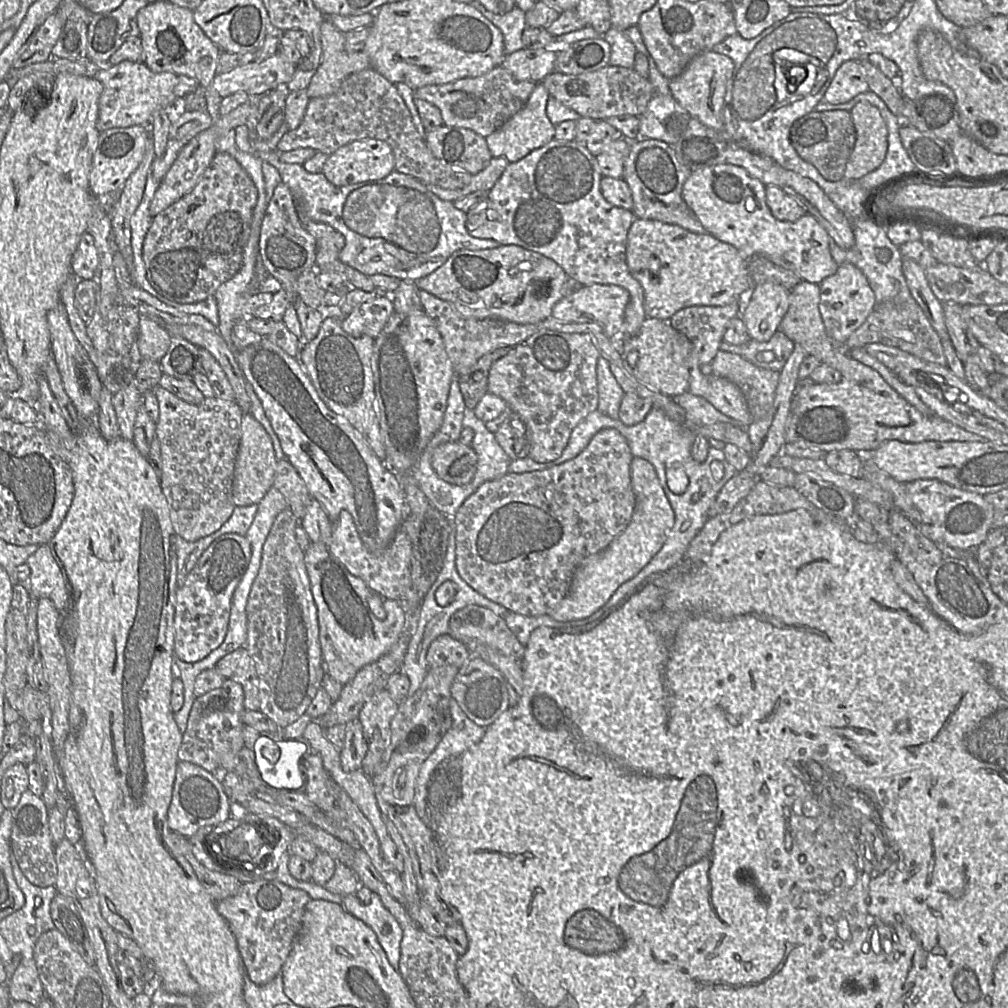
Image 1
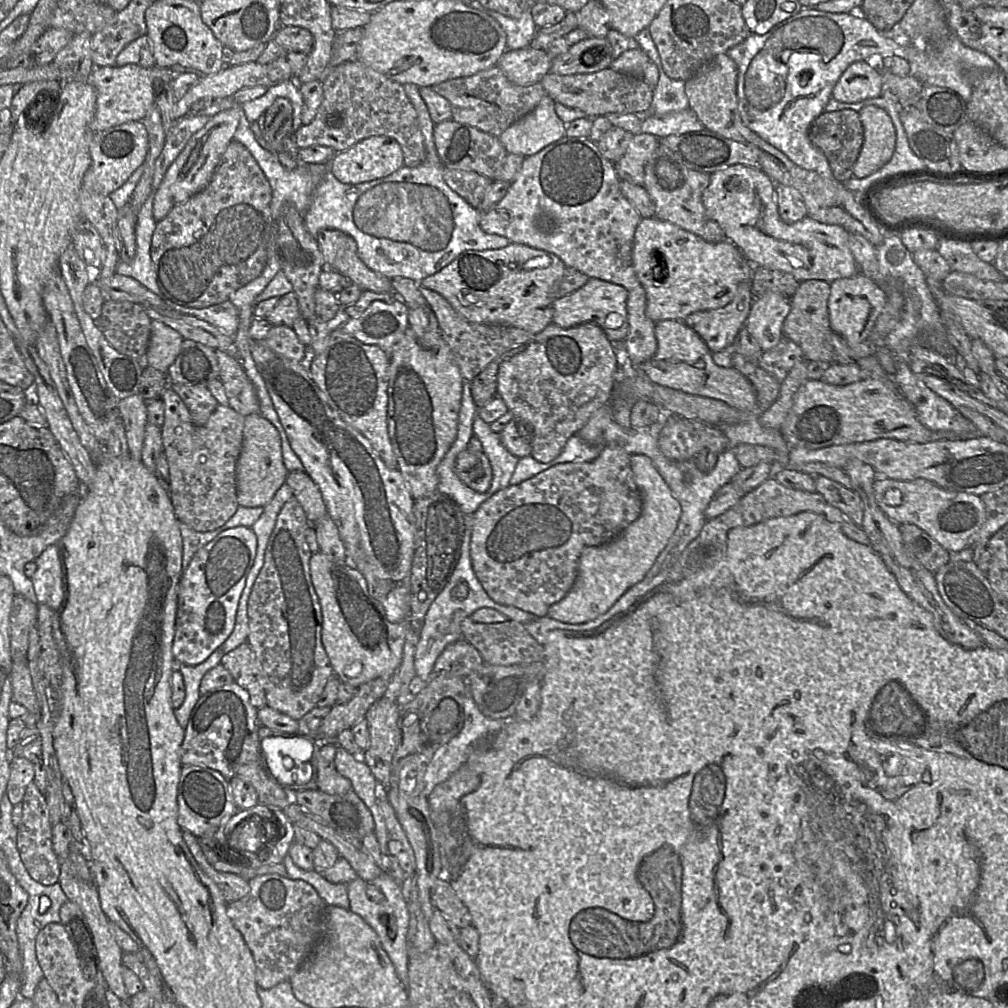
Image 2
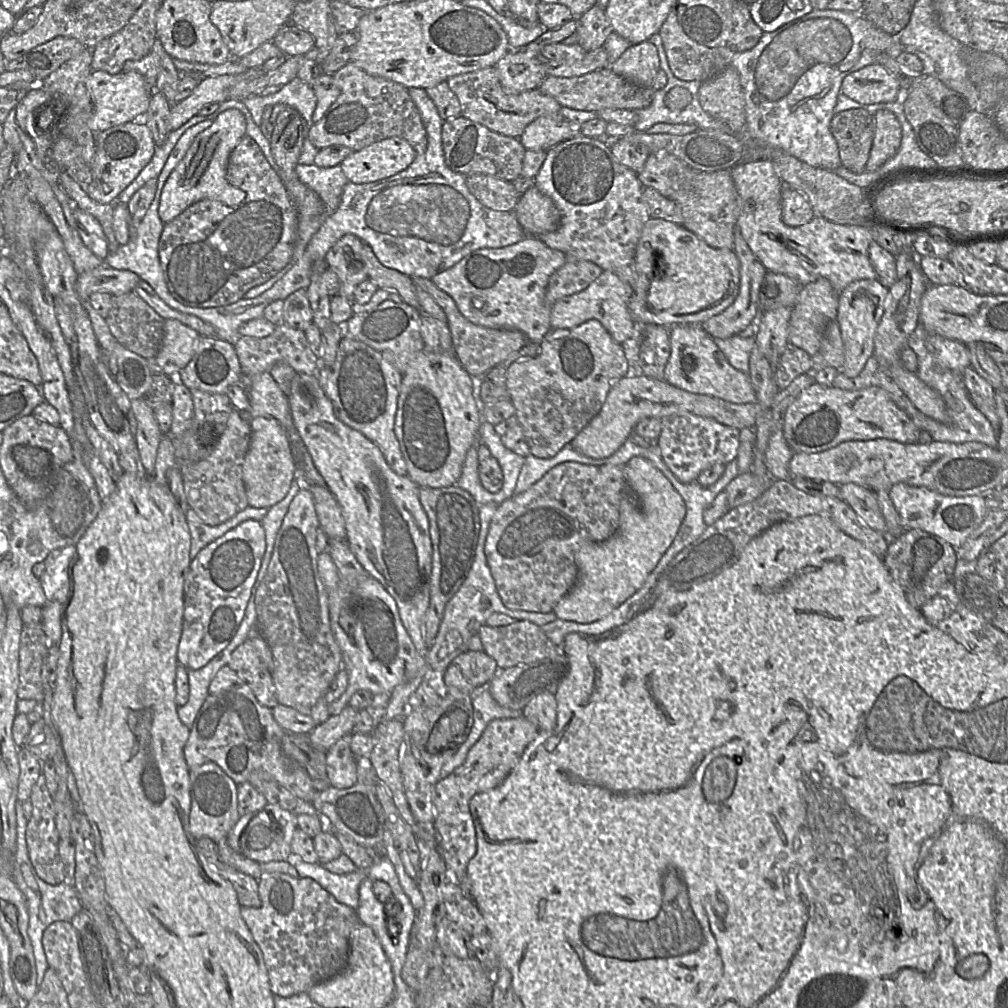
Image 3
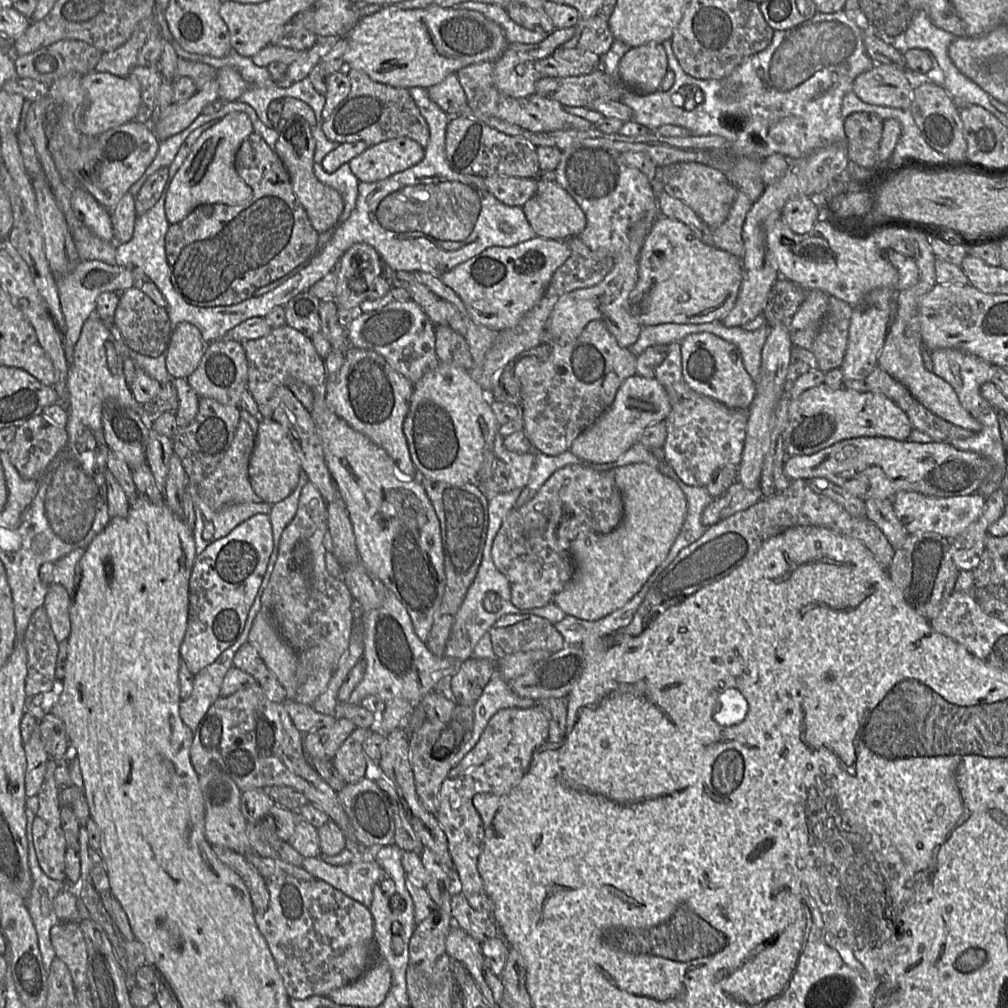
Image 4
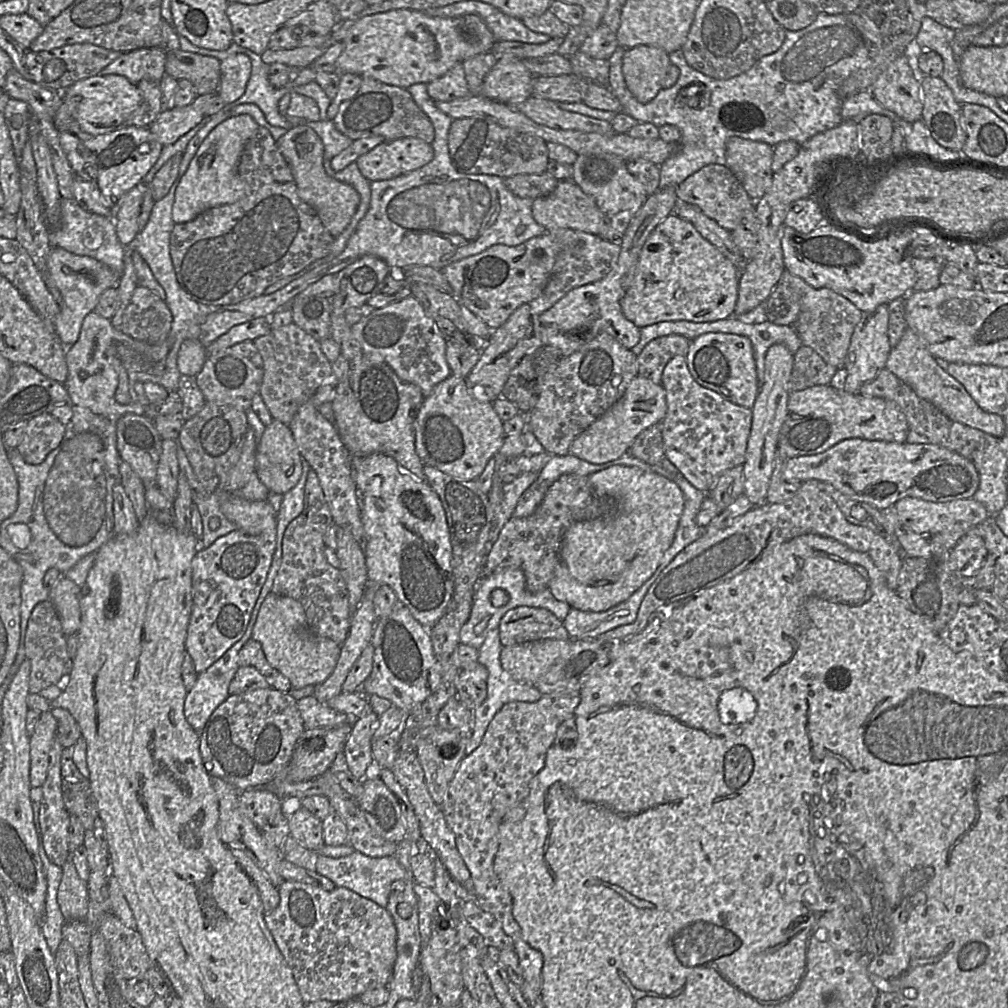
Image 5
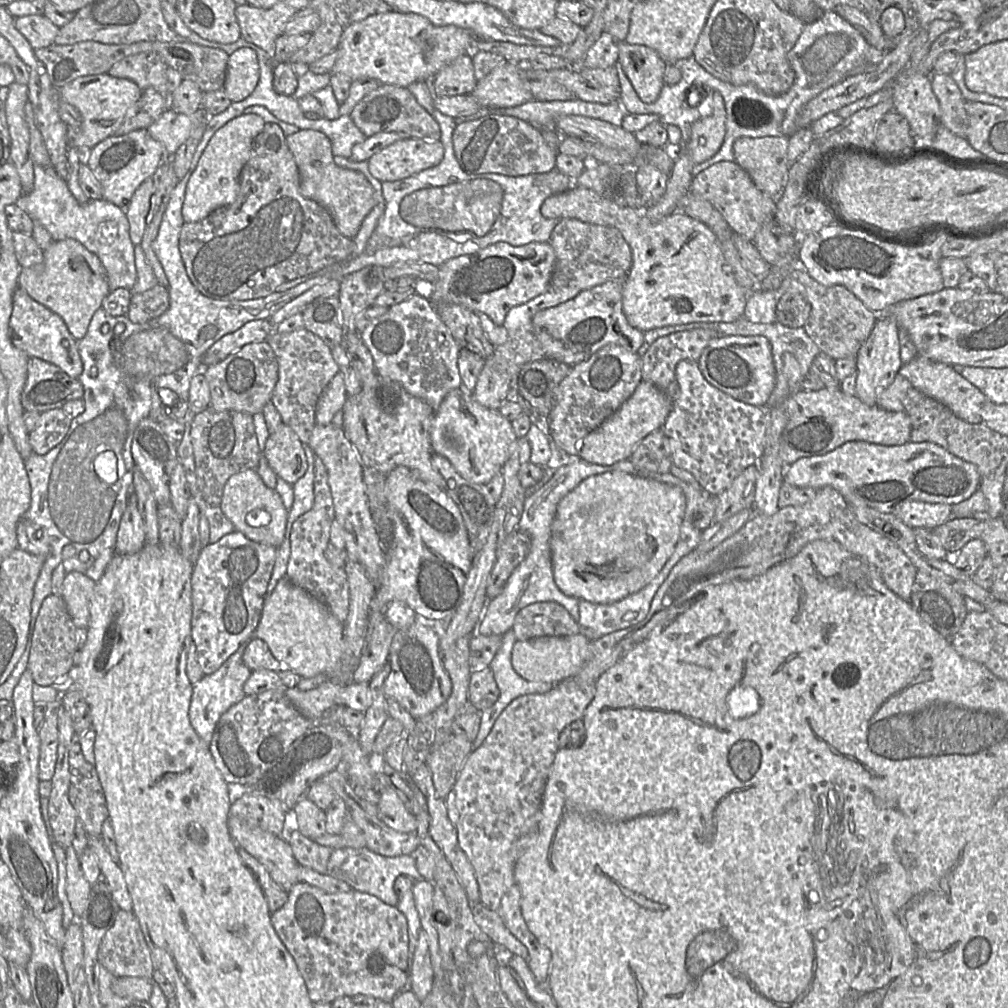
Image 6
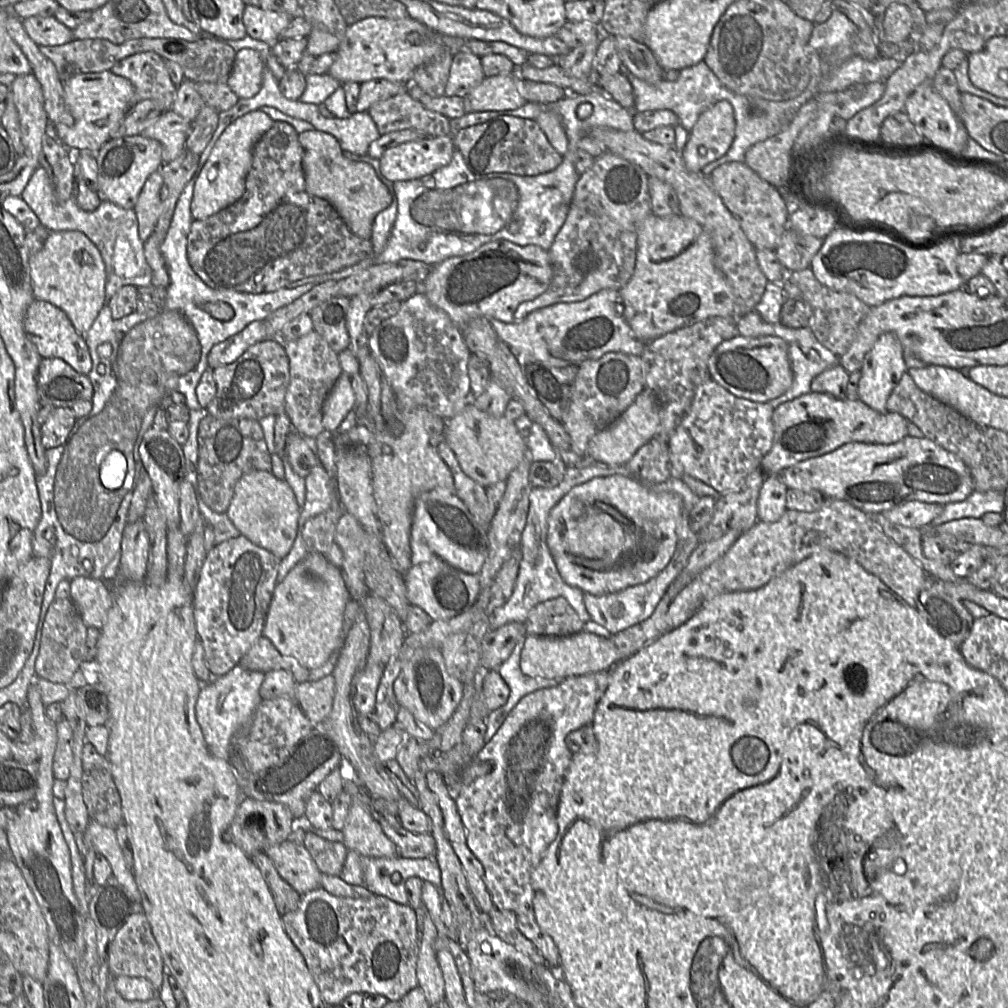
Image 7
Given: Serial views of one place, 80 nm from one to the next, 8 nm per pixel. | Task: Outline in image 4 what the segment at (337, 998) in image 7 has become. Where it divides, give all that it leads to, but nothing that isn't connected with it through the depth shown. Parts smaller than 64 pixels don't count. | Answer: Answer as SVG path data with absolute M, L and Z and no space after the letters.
M291 876L271 877L267 879L267 889L268 908L264 913L256 912L255 920L268 944L290 999L326 997L331 991L356 981L378 959L373 917L367 906L318 879L302 881Z

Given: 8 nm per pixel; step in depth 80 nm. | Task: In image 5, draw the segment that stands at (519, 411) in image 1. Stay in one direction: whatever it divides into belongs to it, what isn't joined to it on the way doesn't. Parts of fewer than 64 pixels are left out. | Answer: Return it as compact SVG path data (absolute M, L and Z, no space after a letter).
M601 333L588 344L583 346L580 350L569 356L562 357L556 366L554 366L550 371L544 374L542 378L539 379L539 398L537 404L530 413L521 413L527 414L527 430L530 430L534 434L536 439L543 446L546 453L559 457L566 456L569 454L569 448L572 442L584 431L586 431L592 424L594 424L600 417L602 417L614 404L616 404L635 377L637 377L637 356L635 356L631 350L625 349L612 336L608 335L607 333Z

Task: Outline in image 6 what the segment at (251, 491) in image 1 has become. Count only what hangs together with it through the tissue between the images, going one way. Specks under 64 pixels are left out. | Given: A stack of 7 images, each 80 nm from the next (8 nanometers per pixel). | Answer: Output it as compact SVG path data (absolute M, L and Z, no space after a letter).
M284 423L275 432L269 434L262 457L267 460L278 478L291 485L299 481L308 468L302 442Z

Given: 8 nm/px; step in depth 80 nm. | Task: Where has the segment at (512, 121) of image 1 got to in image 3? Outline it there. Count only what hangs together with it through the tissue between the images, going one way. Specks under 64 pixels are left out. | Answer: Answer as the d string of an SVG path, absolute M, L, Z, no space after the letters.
M540 116L524 129L518 139L526 150L548 150L576 132L577 126L564 117Z

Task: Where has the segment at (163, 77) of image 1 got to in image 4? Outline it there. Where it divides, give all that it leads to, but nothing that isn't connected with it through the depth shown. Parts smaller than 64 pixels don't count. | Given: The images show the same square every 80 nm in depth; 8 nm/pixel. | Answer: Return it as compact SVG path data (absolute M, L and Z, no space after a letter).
M92 71L82 77L87 96L87 107L81 122L81 133L98 136L107 130L134 120L141 101L138 82L129 77L119 77L108 72Z

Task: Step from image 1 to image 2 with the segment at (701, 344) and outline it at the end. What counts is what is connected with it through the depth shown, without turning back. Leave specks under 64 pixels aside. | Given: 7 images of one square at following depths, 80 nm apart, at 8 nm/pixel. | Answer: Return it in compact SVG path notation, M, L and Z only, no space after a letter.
M748 278L739 284L729 304L694 312L682 322L701 337L712 354L723 351L734 344L738 332L745 325L753 300L751 278Z

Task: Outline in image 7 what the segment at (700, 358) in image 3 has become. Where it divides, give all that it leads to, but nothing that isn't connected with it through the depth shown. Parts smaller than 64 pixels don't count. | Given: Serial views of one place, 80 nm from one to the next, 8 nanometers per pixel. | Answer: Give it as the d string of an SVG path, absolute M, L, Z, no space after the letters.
M736 336L719 344L708 360L710 378L736 397L767 403L784 394L793 383L787 343L777 336Z

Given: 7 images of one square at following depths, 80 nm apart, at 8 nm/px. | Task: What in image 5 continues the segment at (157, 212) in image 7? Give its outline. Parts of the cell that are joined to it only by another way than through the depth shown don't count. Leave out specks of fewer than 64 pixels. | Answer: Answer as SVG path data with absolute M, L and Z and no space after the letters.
M139 184L130 190L115 209L114 220L120 243L127 247L139 232L139 216L145 188Z

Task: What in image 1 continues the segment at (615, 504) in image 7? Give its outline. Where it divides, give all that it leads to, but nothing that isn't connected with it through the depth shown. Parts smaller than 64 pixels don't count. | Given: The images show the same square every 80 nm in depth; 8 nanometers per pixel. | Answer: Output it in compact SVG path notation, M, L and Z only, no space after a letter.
M633 458L630 469L636 498L631 521L607 548L587 557L578 565L565 597L548 613L555 620L578 621L597 612L622 584L634 578L649 563L674 526L674 511L653 465L642 458Z

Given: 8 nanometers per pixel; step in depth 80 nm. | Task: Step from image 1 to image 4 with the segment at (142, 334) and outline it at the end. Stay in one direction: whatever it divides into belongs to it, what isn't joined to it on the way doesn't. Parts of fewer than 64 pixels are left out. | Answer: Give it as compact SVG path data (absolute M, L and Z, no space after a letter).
M181 322L171 332L166 354L166 368L173 378L187 378L198 367L205 352L199 329L188 322Z

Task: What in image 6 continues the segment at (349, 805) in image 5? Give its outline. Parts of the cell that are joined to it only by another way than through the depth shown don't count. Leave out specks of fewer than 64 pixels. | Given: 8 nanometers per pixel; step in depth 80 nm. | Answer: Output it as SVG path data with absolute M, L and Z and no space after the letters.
M363 807L360 809L348 809L348 817L359 827L366 841L366 848L370 851L386 857L413 855L421 846L415 833L400 833L388 827L376 815L371 815Z

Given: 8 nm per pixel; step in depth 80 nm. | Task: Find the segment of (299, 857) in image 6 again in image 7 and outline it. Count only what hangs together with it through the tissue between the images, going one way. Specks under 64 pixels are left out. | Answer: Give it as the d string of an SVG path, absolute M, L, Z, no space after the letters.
M307 831L303 845L320 872L339 877L349 851L343 842L329 841L315 835L313 831Z

